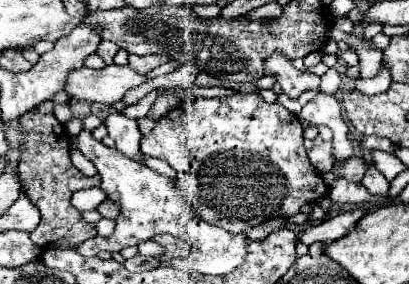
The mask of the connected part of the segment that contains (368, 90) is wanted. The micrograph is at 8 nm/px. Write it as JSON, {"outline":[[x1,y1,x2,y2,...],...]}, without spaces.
{"outline":[[382,65,375,78,359,77,355,82,355,89,368,96,377,95,385,92,389,88,391,81,389,68]]}

